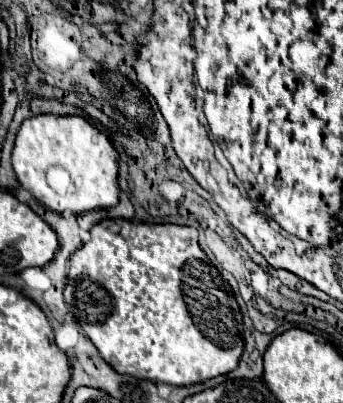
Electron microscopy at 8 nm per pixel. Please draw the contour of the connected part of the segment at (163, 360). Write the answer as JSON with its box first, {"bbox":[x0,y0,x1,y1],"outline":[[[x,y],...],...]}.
{"bbox":[65,219,243,385],"outline":[[[105,219],[91,229],[91,241],[71,255],[65,301],[75,321],[117,371],[169,385],[193,385],[233,371],[243,353],[243,315],[231,285],[197,243],[195,227],[149,225]]]}

